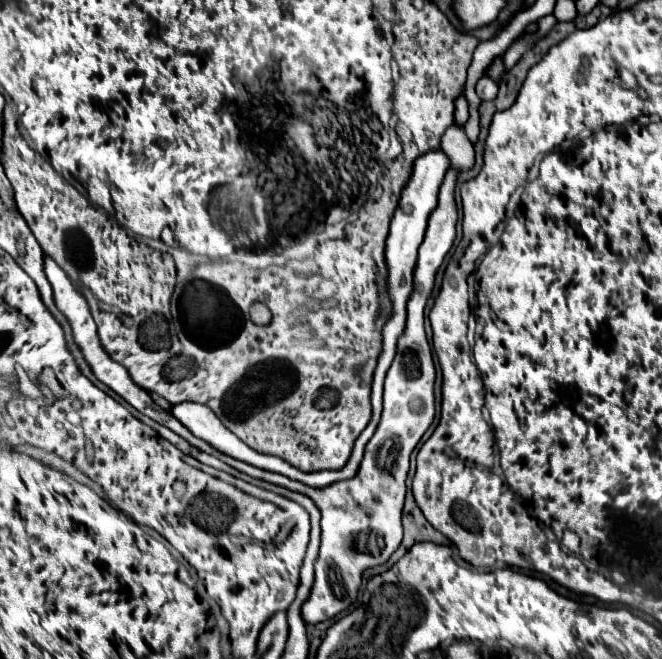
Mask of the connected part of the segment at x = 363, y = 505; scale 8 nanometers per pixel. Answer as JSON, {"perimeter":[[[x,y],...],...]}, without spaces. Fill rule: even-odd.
{"perimeter":[[[451,168],[445,174],[439,192],[439,204],[429,216],[425,240],[419,248],[419,260],[415,266],[415,292],[407,302],[407,330],[399,338],[397,356],[387,372],[383,416],[373,438],[365,446],[359,472],[351,480],[331,484],[331,488],[319,488],[319,492],[311,492],[311,488],[303,488],[303,484],[295,480],[295,490],[317,500],[321,510],[321,552],[315,562],[315,584],[309,592],[309,598],[301,606],[301,616],[307,624],[319,624],[347,610],[357,598],[363,572],[367,568],[385,564],[403,540],[401,512],[407,492],[405,480],[409,474],[409,458],[435,418],[437,370],[433,362],[433,350],[425,336],[423,316],[427,298],[433,290],[435,272],[455,240],[457,176],[457,168]]]}

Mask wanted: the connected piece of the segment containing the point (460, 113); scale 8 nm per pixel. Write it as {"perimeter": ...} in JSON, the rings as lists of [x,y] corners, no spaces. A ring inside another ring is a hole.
{"perimeter":[[[465,96],[455,98],[455,124],[465,126],[469,120],[469,102]]]}

